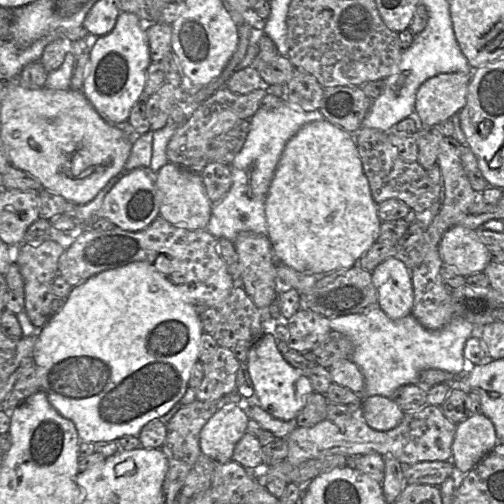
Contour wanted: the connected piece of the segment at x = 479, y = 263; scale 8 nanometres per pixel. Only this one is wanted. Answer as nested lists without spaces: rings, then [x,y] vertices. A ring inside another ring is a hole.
[[[462,225],[452,226],[443,234],[439,254],[444,265],[463,277],[483,272],[491,262],[487,246],[480,240],[477,230]]]

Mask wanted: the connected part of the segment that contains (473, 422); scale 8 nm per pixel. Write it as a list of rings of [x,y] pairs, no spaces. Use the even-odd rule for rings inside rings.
[[[470,414],[456,426],[452,463],[462,475],[472,470],[498,443],[492,421],[484,414]]]

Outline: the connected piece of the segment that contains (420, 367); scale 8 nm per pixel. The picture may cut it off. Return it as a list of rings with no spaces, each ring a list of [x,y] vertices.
[[[379,305],[369,306],[364,310],[345,316],[329,319],[331,330],[349,338],[353,345],[351,361],[354,362],[364,376],[365,387],[363,397],[384,396],[391,398],[400,386],[418,384],[420,373],[428,369],[438,369],[455,375],[462,375],[464,368],[464,346],[477,328],[466,319],[454,316],[445,326],[437,330],[423,327],[415,317],[408,315],[399,319],[389,318]]]

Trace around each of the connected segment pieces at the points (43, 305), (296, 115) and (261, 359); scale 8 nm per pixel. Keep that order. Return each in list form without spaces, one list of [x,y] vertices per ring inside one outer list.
[[[45,240],[37,243],[22,243],[16,264],[24,280],[25,311],[32,324],[41,329],[50,318],[50,304],[54,297],[52,282],[58,272],[58,261],[65,251],[55,240]]]
[[[282,100],[278,108],[272,111],[259,108],[250,119],[250,130],[246,141],[230,164],[232,185],[227,195],[218,203],[212,205],[211,217],[206,231],[215,238],[226,238],[232,243],[241,232],[249,231],[267,236],[268,227],[265,216],[265,200],[268,189],[276,170],[279,159],[287,142],[307,123],[324,119],[320,109],[315,111],[304,111],[298,105]]]
[[[264,334],[252,343],[246,364],[254,386],[254,401],[276,419],[295,420],[304,408],[307,397],[314,391],[310,379],[284,360],[277,349],[275,337]]]

